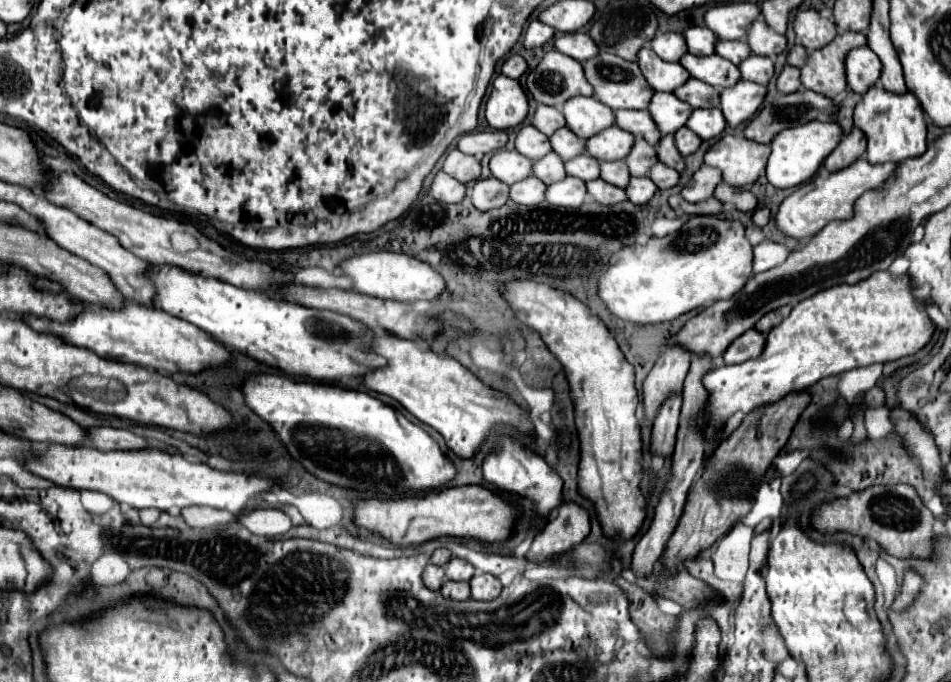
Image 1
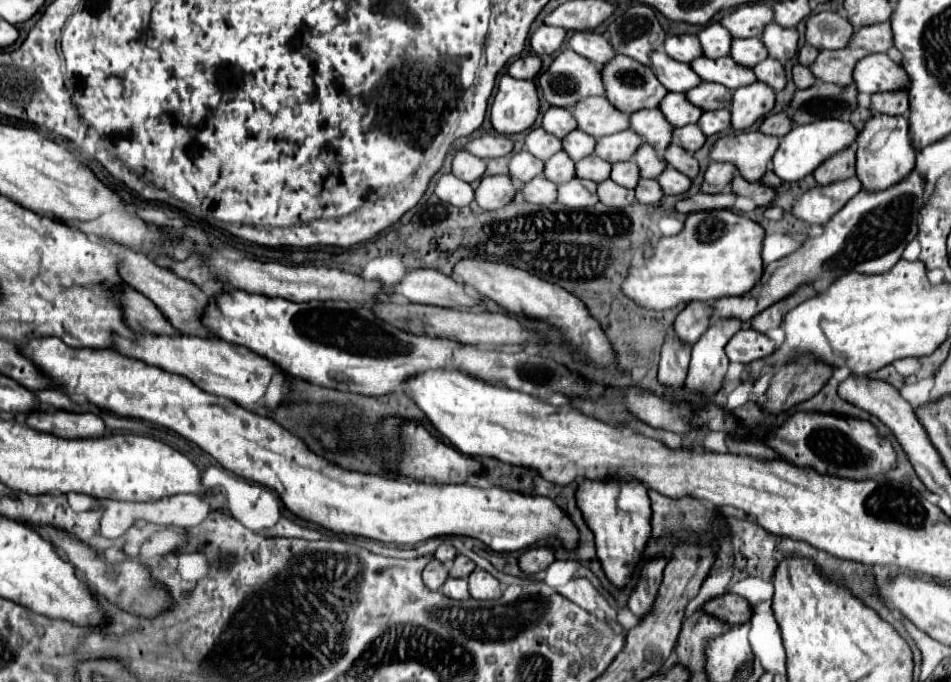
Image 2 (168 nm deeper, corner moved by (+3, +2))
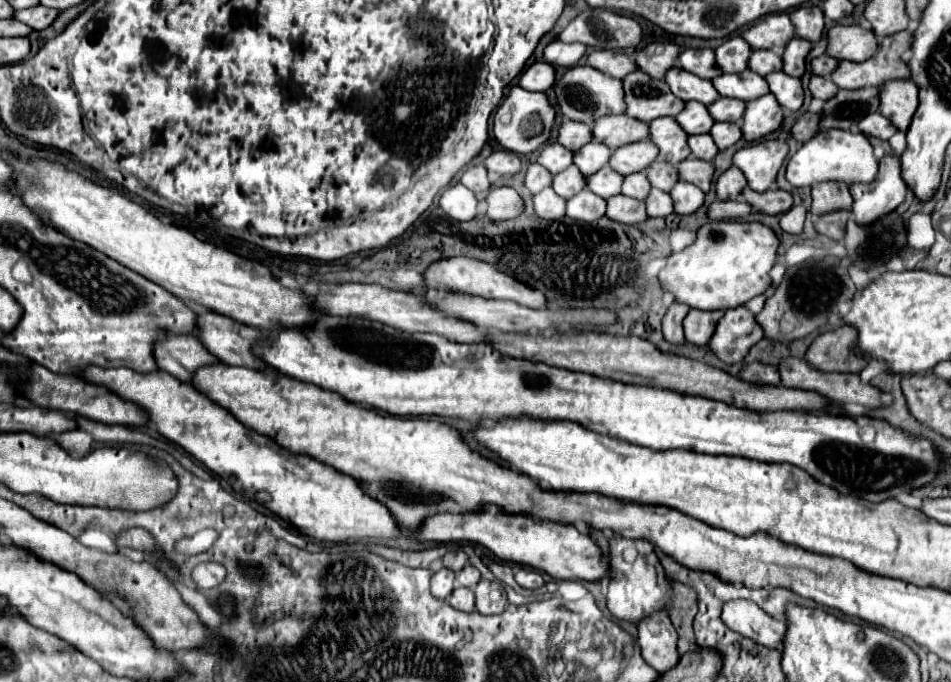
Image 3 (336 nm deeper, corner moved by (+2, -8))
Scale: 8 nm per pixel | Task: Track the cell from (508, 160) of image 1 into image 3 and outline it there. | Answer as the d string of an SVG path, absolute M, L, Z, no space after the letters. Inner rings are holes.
M532 163L528 167L528 173L526 173L526 187L530 189L530 193L540 193L542 189L550 187L552 185L552 173L548 169L544 169L542 165L538 163Z

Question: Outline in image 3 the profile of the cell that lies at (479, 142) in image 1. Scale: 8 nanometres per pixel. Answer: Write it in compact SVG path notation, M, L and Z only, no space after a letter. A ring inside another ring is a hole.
M496 151L486 159L486 169L488 171L496 171L500 175L516 175L522 167L522 161L516 153L510 151Z

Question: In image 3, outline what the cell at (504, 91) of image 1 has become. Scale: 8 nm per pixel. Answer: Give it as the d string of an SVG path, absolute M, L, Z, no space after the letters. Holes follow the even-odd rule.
M516 85L510 89L508 97L502 101L502 105L494 115L494 135L504 149L518 155L528 155L548 143L552 135L554 119L556 119L556 111L550 105L546 93L532 93Z

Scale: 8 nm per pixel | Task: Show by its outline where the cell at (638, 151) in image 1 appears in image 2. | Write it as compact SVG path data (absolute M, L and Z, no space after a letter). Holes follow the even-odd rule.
M643 143L637 149L637 153L633 155L633 159L639 165L639 175L647 177L647 179L655 179L667 167L667 163L661 161L659 155L655 153L655 149L651 149L651 145L647 145L647 143Z

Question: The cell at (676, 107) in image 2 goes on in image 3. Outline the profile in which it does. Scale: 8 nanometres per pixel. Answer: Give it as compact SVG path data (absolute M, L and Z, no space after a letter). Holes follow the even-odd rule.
M686 103L684 111L680 115L676 115L676 121L680 123L680 127L688 133L688 135L698 135L698 133L710 133L714 119L708 113L706 105L702 103Z

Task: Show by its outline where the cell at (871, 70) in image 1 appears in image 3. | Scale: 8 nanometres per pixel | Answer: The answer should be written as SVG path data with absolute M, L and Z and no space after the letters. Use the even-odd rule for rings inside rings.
M890 81L880 91L880 113L890 119L898 131L906 131L918 107L918 87L910 81Z

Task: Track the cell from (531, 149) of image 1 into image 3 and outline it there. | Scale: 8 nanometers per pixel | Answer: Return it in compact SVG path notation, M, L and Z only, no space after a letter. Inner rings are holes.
M550 143L542 149L542 153L538 155L538 163L544 165L552 175L568 169L572 165L572 151L566 149L560 143Z

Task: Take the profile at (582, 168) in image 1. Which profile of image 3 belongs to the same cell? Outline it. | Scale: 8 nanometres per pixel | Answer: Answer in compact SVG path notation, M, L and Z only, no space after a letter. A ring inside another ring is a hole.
M606 165L606 167L602 167L598 173L590 175L590 177L586 179L586 183L588 183L588 189L590 189L590 191L594 191L596 195L608 199L608 197L612 197L612 195L620 195L622 179L624 179L624 177L622 177L618 171L614 171L612 167Z

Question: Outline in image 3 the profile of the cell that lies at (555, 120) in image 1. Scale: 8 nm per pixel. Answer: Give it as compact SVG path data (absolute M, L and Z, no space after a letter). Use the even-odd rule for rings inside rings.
M562 121L560 127L560 135L558 135L558 143L562 143L566 149L570 151L578 151L580 147L584 147L586 143L590 143L592 137L592 129L586 123L578 123L578 121Z

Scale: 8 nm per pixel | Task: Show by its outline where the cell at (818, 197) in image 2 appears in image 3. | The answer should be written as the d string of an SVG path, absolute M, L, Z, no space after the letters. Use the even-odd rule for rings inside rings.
M832 211L832 213L826 213L824 217L818 217L814 225L816 225L818 233L822 233L834 241L842 241L848 219L850 219L850 211Z

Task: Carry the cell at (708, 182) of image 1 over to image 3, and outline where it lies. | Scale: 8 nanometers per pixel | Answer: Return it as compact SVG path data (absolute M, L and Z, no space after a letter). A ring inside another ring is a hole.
M730 167L716 181L716 193L718 193L720 201L738 199L738 195L742 195L744 187L746 187L746 177L738 167Z

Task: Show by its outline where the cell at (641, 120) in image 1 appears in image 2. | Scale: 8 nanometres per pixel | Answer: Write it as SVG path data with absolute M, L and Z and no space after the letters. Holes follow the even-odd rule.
M639 109L629 115L629 127L643 137L645 143L653 145L659 155L663 155L663 149L671 143L671 125L663 121L659 109Z

